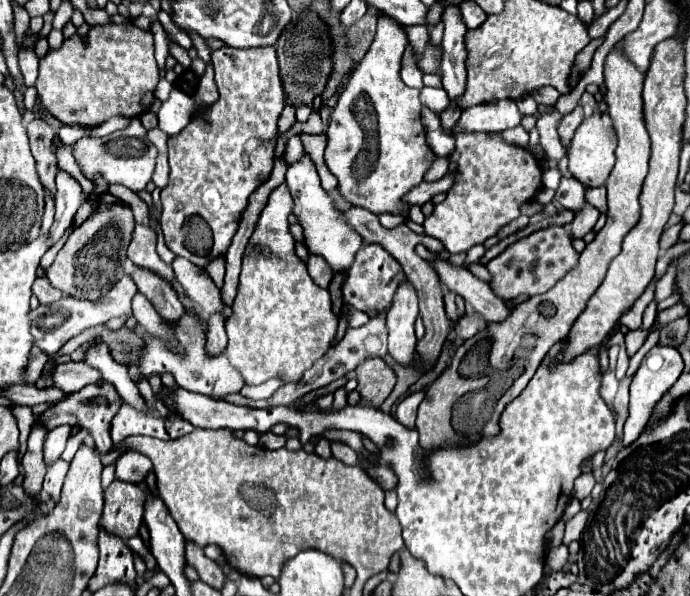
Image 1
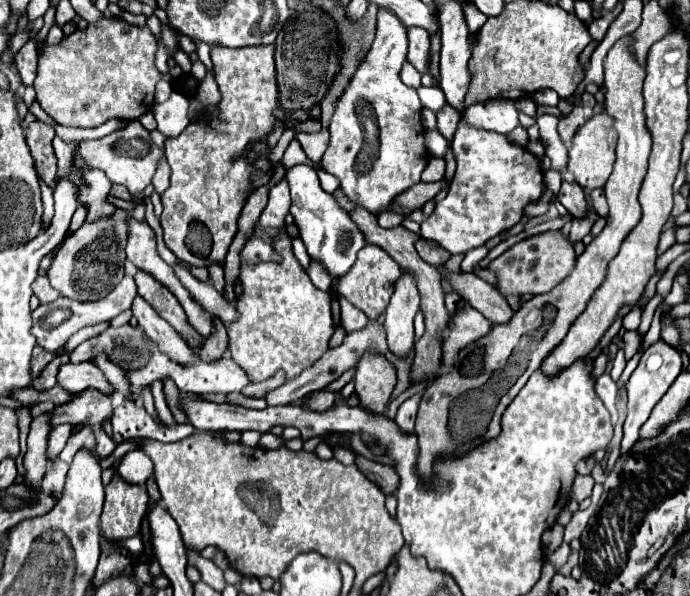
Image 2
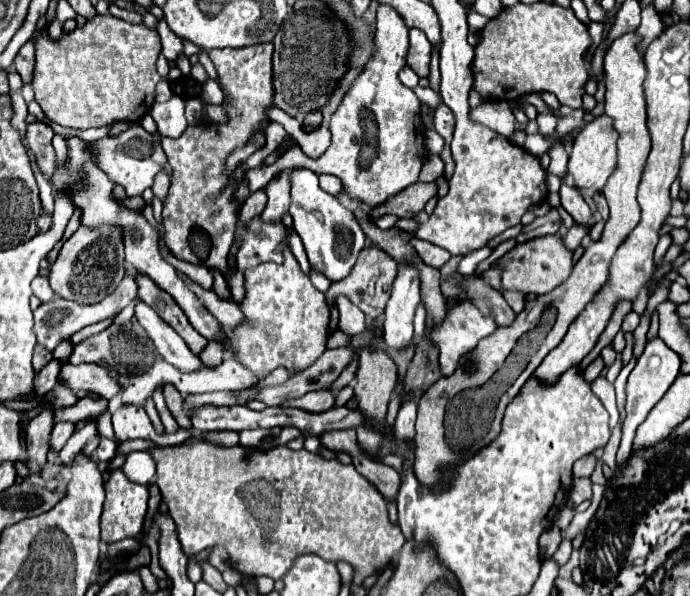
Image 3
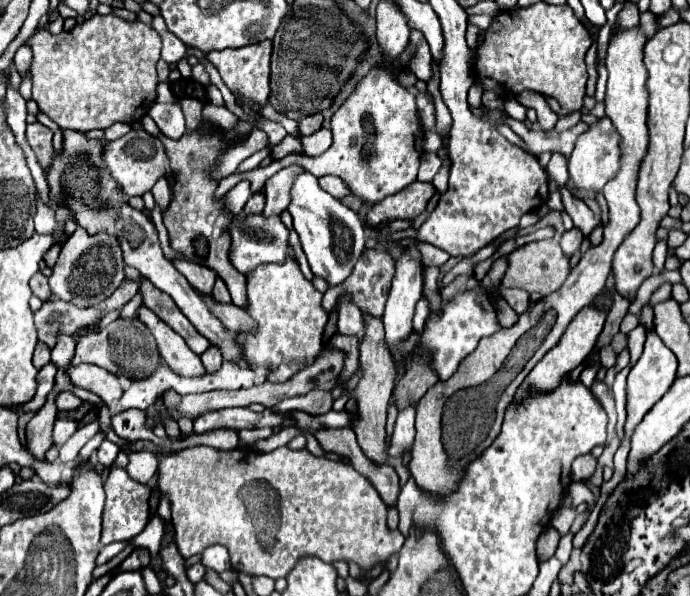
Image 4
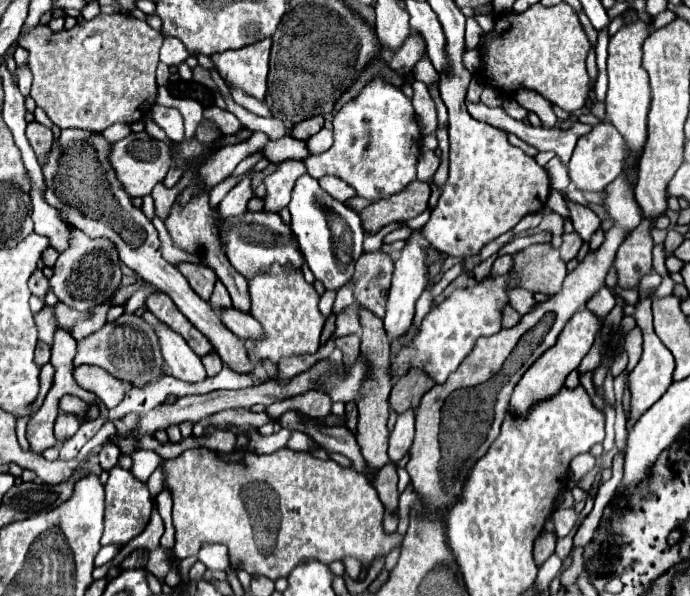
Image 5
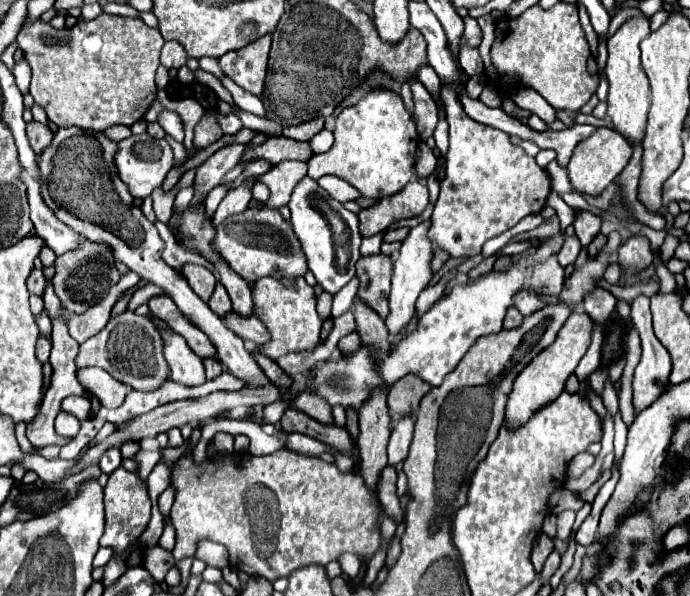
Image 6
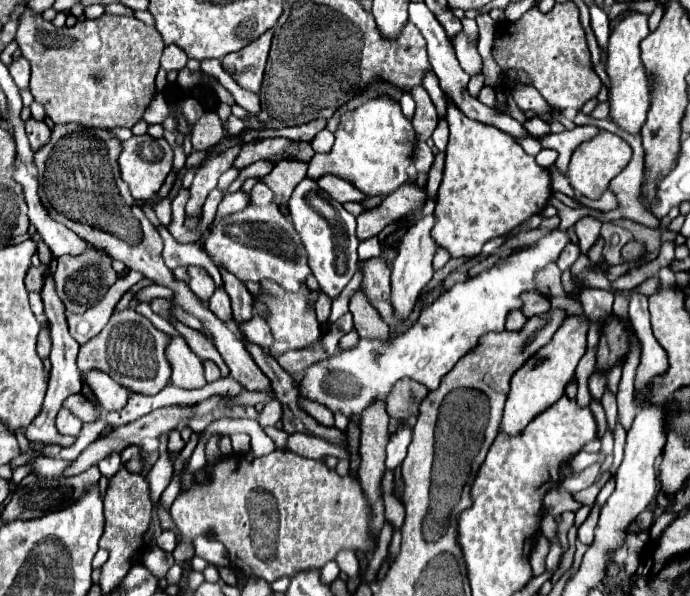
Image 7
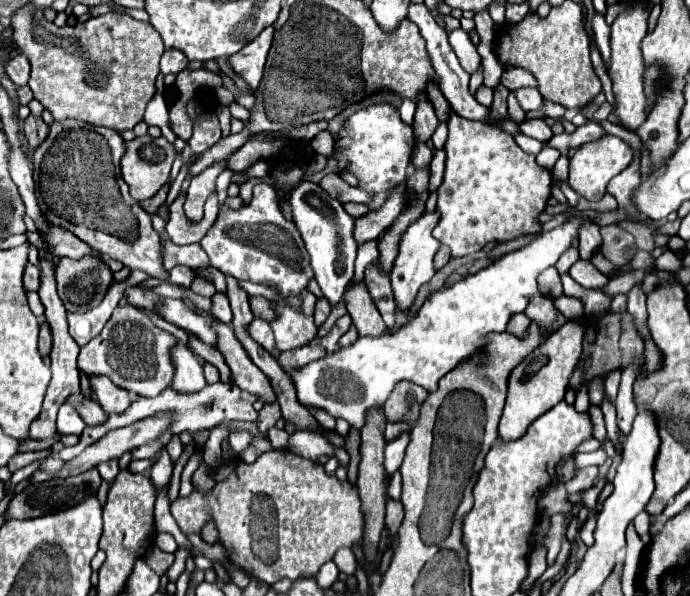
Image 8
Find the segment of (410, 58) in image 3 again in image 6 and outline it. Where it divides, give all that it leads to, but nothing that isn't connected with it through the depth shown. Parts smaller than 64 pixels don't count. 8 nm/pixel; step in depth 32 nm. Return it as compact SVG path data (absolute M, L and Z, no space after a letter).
M422 66L420 72L418 72L418 78L424 84L424 88L430 92L430 96L434 98L434 102L438 106L442 106L442 100L440 100L440 78L432 70L432 66Z

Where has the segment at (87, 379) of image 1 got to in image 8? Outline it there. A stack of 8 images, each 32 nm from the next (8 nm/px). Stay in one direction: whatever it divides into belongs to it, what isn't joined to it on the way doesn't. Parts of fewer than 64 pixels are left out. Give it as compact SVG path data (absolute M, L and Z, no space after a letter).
M98 376L98 378L90 378L92 390L96 392L98 404L102 406L102 410L106 414L120 414L128 410L128 404L132 404L132 400L136 400L136 396L124 388L118 388L116 384L112 384L108 378Z

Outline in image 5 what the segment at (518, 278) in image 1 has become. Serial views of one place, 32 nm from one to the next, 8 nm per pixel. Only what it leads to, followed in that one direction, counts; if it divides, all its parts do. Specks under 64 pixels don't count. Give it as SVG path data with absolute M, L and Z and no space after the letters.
M534 244L518 252L514 256L514 268L522 274L520 286L534 294L554 296L566 278L566 264L552 244Z

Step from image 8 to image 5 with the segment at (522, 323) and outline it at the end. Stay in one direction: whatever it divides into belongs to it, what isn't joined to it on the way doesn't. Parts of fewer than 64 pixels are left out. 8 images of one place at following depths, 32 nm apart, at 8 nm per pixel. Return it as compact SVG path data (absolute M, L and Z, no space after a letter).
M506 306L506 310L504 310L504 316L502 316L502 326L504 328L512 328L512 326L516 326L518 322L520 322L520 314L512 308L512 306Z

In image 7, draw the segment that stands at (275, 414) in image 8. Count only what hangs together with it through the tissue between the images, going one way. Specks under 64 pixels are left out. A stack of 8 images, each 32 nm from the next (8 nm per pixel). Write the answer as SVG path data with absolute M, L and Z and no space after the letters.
M272 400L272 402L268 402L268 404L262 408L262 412L258 414L258 424L260 424L262 428L274 426L274 424L280 420L280 416L282 416L282 406L280 406L280 402Z

